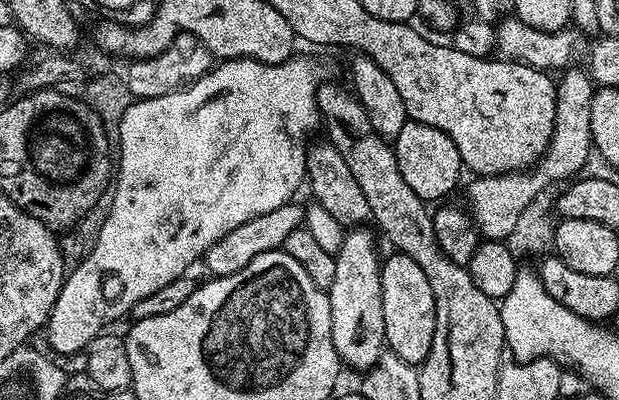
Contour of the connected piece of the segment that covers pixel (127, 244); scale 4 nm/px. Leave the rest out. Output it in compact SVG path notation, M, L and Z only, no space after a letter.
M299 56L285 60L281 64L259 64L256 60L226 60L218 63L204 76L200 76L179 92L163 94L159 98L150 100L134 99L127 107L122 120L115 127L115 140L116 143L117 140L121 143L121 156L119 152L119 171L116 173L115 187L112 189L111 214L107 214L107 222L103 222L103 230L99 230L99 238L93 249L66 275L65 284L59 290L59 298L49 315L47 325L49 344L58 352L56 353L58 357L69 356L77 351L80 353L88 348L89 343L96 336L100 336L102 332L113 326L109 324L115 323L120 316L128 317L132 313L135 302L147 298L147 294L155 294L155 290L167 286L167 282L175 282L175 278L186 275L190 271L188 268L196 260L198 263L204 257L206 250L215 246L219 238L223 238L223 234L235 230L235 226L243 226L243 222L251 222L251 218L259 218L259 214L271 214L271 210L279 210L279 206L290 203L296 197L293 195L303 188L307 180L305 153L307 141L310 139L309 132L319 128L317 90L323 83L320 66L305 56Z

